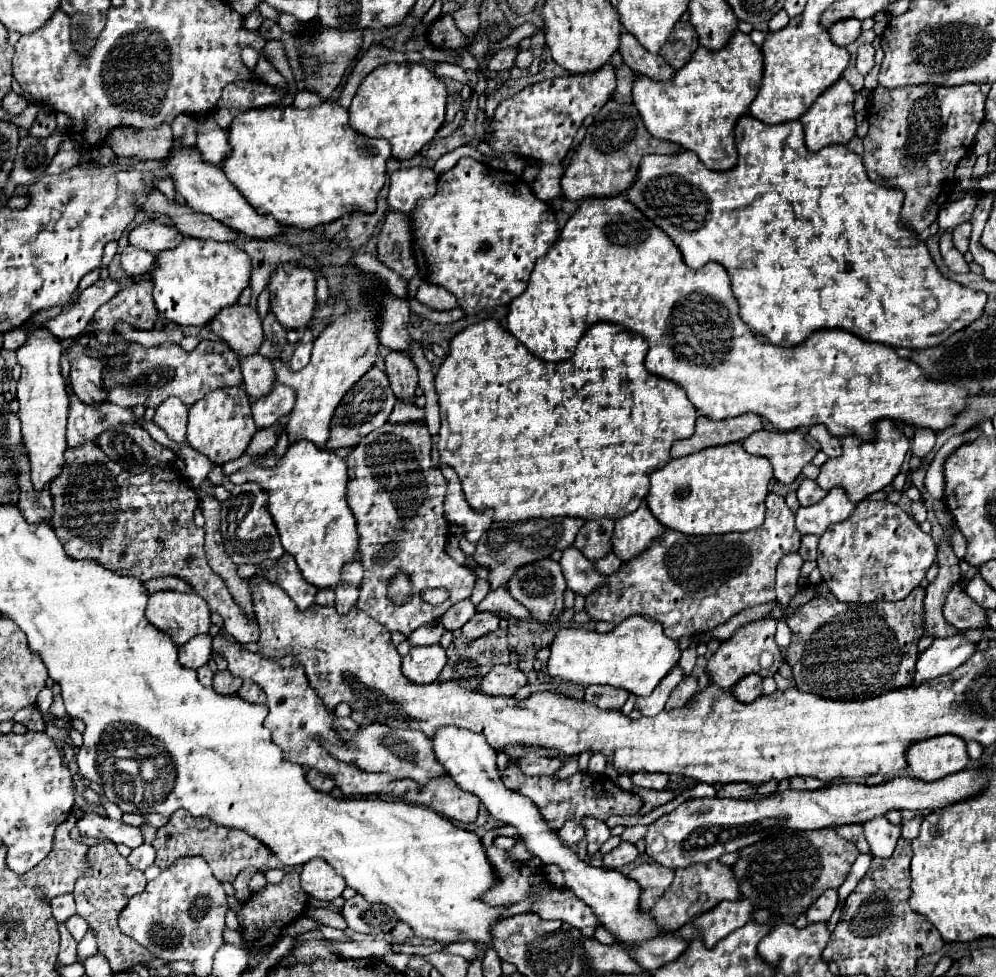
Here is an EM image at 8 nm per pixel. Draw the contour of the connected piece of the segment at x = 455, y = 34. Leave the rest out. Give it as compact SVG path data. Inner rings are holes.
M442 15L432 23L428 41L438 49L462 49L468 45L468 39L456 29L452 15Z

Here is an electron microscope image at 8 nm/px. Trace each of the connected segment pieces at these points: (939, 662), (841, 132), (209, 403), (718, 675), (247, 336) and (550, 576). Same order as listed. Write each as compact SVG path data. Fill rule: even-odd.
M962 633L954 637L934 639L934 643L918 659L914 685L946 675L948 671L954 671L956 667L966 663L974 651L976 651L976 643L968 641Z
M840 79L840 83L834 83L828 91L824 91L816 103L810 107L808 113L800 117L800 123L804 125L806 133L806 147L810 151L820 151L828 145L846 145L856 135L856 111L854 111L854 89L846 79Z
M226 387L208 393L204 399L190 407L188 415L188 437L186 441L202 455L206 455L214 465L224 465L238 459L256 433L256 425L250 411L248 395L242 387Z
M760 619L760 621L754 621L754 623L748 623L744 627L740 627L728 641L720 643L718 651L708 659L708 665L706 665L706 673L710 677L710 683L718 685L720 689L724 691L732 691L732 687L746 675L750 673L756 673L760 677L768 677L768 675L774 675L782 663L782 653L774 641L774 633L776 633L776 625L778 621L776 619ZM764 651L770 651L774 655L774 665L770 669L762 669L758 665L758 657L764 653Z
M232 305L222 309L208 327L220 335L238 357L256 355L264 341L262 319L254 307Z
M540 559L536 563L524 565L516 571L516 575L510 579L508 585L510 595L528 609L528 613L532 615L534 621L538 621L540 625L552 625L558 621L560 613L564 611L564 591L566 591L566 579L562 575L562 567L560 563L548 559Z

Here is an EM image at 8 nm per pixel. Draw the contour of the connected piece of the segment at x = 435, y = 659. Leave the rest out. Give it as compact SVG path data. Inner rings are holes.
M440 645L412 647L406 657L402 657L402 673L418 685L434 683L446 665L446 651Z

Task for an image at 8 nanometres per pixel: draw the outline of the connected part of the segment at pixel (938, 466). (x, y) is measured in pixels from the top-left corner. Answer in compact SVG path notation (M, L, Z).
M954 435L948 439L948 443L944 443L936 451L936 457L934 457L932 465L928 467L926 479L924 479L924 485L926 485L928 493L932 495L932 499L942 499L942 495L944 495L944 459L952 451L956 451L962 443L964 443L964 435Z

